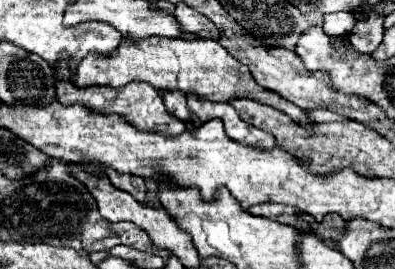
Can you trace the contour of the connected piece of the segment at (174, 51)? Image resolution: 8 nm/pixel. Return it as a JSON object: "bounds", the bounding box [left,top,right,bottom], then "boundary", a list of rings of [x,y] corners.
{"bounds":[71,36,313,130],"boundary":[[[151,36],[145,40],[121,40],[121,48],[109,56],[109,60],[101,60],[101,56],[87,56],[81,60],[77,68],[77,80],[71,80],[75,86],[111,86],[111,88],[123,88],[131,80],[141,80],[151,84],[153,88],[161,92],[183,92],[183,94],[195,94],[199,100],[211,100],[211,102],[229,102],[235,98],[249,98],[267,106],[273,106],[293,120],[301,122],[307,130],[313,130],[313,122],[307,118],[307,110],[295,106],[293,102],[277,96],[277,92],[261,88],[253,76],[249,74],[249,68],[245,68],[241,62],[237,62],[217,40],[183,40],[183,38],[161,38]]]}

